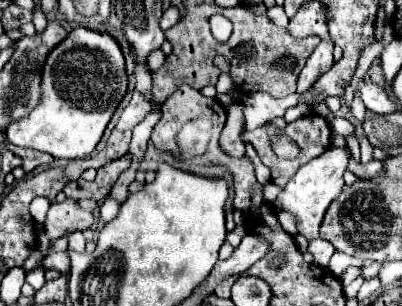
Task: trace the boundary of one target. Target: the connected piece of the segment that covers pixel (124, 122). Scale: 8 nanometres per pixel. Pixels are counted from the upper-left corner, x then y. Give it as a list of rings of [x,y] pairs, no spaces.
[[[133,91],[131,101],[129,101],[129,105],[123,109],[123,113],[121,113],[121,117],[119,117],[115,129],[119,129],[119,131],[133,129],[149,111],[151,111],[149,101],[145,101],[137,91]]]

